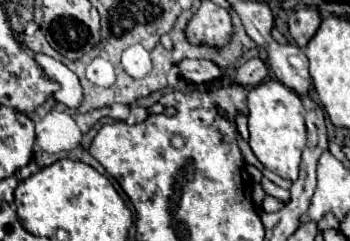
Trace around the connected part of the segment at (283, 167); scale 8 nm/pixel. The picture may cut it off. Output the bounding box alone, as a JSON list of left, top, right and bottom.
[248,79,306,181]

